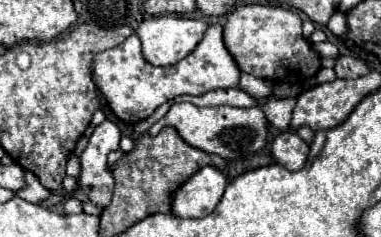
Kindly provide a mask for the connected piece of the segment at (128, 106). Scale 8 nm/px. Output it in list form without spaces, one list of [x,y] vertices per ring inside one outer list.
[[[209,25],[201,43],[179,63],[169,67],[155,67],[147,63],[141,55],[141,41],[137,35],[131,35],[121,45],[101,51],[93,61],[93,79],[103,97],[107,99],[113,113],[127,125],[135,125],[177,95],[203,95],[221,87],[237,87],[241,71],[233,63],[233,57],[223,45],[223,27]]]

